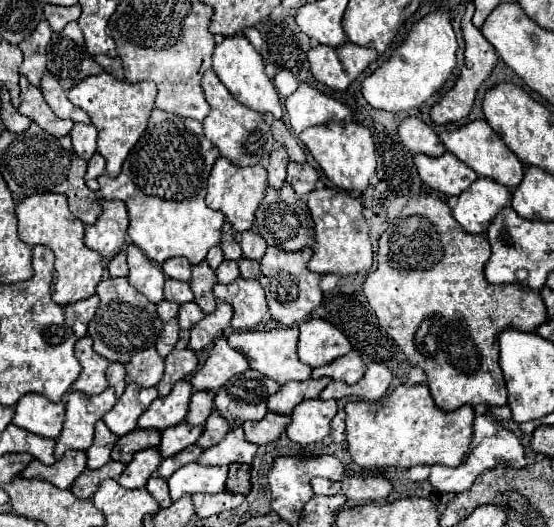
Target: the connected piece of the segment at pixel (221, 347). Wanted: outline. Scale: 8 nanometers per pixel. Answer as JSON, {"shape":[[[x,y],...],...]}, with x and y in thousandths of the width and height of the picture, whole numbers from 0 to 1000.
{"shape":[[[395,639],[384,662],[377,666],[370,693],[348,712],[345,731],[356,742],[388,742],[403,734],[421,712],[435,712],[446,700],[449,700],[449,689],[439,677],[439,670],[417,662],[410,655],[410,643]]]}

